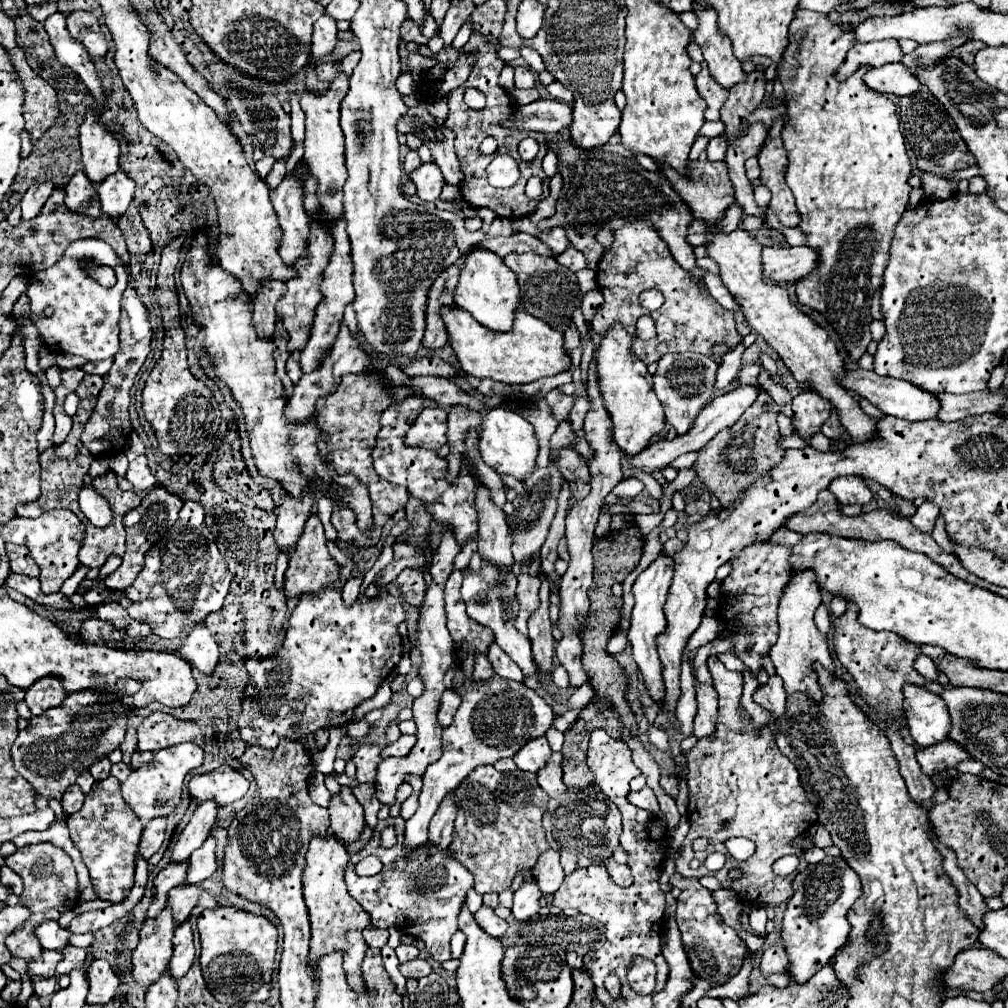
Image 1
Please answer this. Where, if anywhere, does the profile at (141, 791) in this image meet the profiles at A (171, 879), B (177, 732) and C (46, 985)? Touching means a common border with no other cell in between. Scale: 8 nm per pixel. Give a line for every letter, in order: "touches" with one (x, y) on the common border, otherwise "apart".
A: apart
B: touches (179, 743)
C: apart

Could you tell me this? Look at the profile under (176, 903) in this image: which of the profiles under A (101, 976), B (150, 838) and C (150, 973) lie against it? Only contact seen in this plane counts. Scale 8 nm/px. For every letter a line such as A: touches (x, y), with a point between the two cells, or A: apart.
A: apart
B: apart
C: touches (171, 913)

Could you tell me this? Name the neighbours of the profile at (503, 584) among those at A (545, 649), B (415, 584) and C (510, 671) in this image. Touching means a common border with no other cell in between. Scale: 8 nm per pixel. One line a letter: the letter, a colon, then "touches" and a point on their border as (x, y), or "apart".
A: touches (532, 653)
B: apart
C: touches (511, 659)

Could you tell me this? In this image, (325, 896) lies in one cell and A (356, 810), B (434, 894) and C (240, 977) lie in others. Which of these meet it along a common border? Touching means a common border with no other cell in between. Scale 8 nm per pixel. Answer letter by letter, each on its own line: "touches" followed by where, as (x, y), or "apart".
A: touches (337, 837)
B: touches (353, 896)
C: apart

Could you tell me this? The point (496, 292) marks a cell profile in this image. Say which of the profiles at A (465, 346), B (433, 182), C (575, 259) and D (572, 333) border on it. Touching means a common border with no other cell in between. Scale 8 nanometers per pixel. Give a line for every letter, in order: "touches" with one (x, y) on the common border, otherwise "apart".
A: touches (483, 324)
B: apart
C: apart
D: apart

